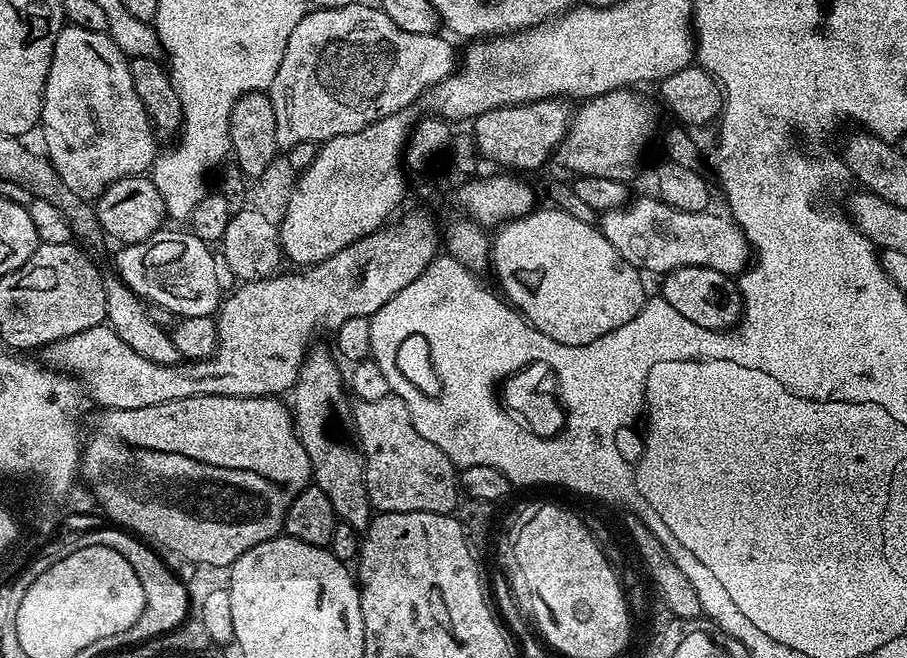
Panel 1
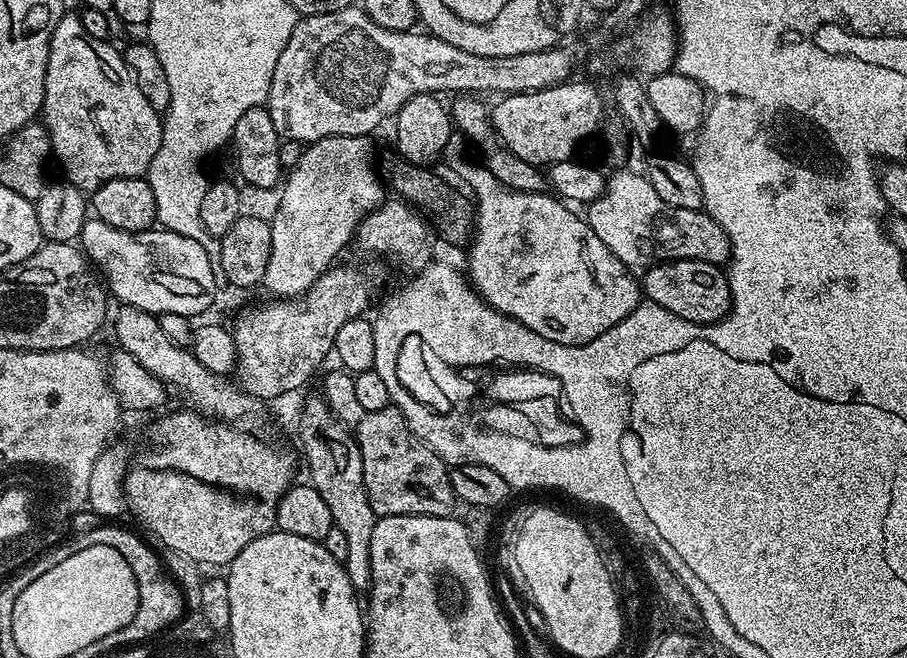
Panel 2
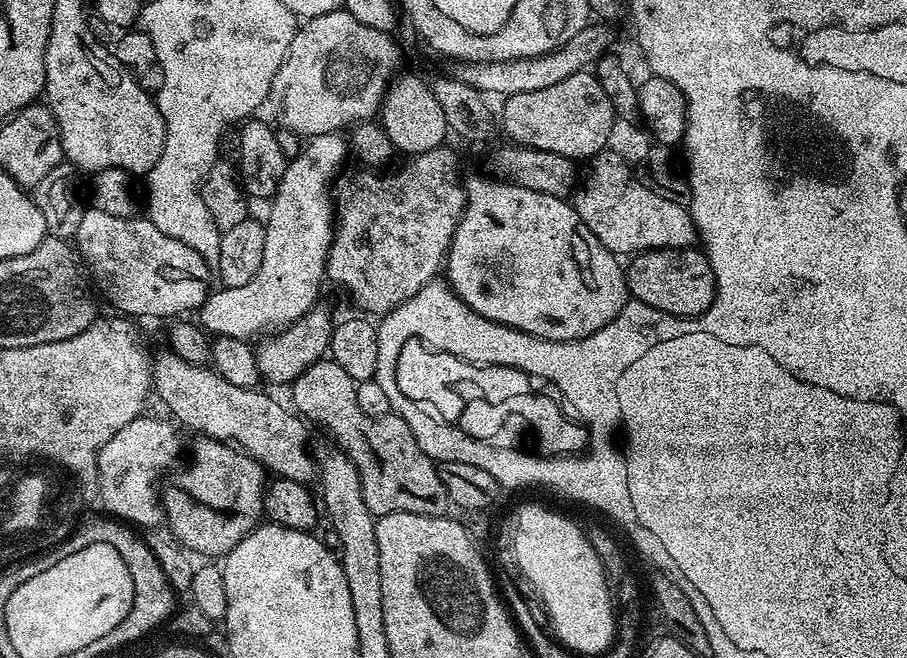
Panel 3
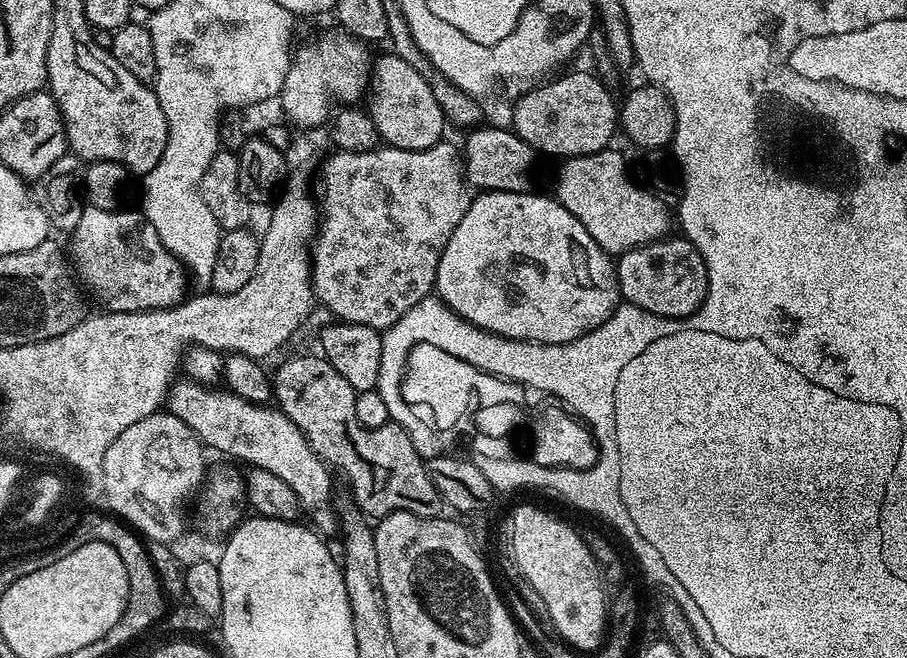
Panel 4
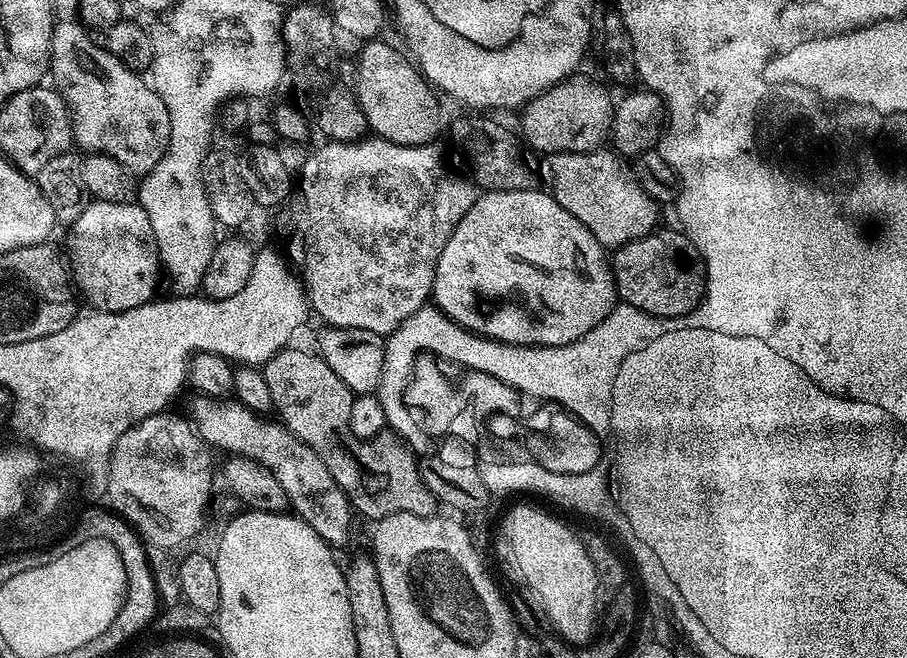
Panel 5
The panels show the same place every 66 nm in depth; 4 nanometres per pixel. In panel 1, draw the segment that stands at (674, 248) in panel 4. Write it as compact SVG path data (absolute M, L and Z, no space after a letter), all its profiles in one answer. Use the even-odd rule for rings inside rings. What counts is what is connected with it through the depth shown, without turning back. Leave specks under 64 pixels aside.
M682 266L672 272L663 273L661 280L664 281L660 284L659 295L674 306L683 317L690 318L694 326L722 332L736 327L744 314L744 300L740 296L739 283L718 270L702 266Z

